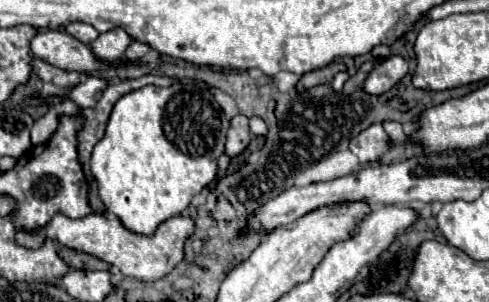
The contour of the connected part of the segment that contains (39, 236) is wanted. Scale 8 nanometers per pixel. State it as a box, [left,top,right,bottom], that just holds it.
[16,213,194,281]

